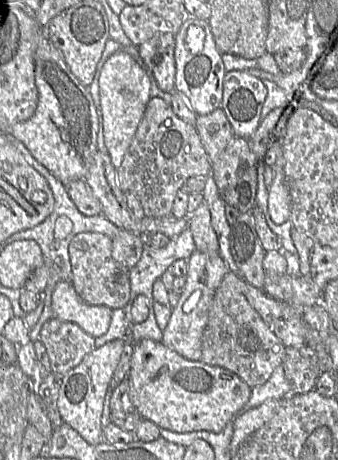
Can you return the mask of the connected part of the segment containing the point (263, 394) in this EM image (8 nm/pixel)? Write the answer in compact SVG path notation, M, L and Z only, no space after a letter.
M281 364L275 368L270 378L264 384L252 388L250 399L240 413L256 408L265 401L280 401L292 394L292 388L285 377L283 365Z

